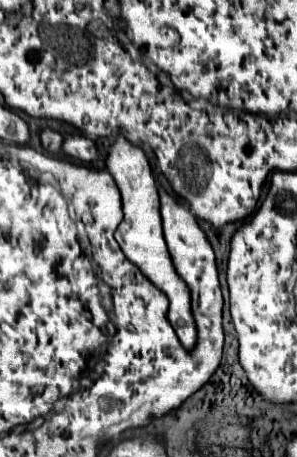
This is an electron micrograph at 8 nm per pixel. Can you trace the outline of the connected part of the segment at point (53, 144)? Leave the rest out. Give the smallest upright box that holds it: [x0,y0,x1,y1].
[40,129,62,153]

